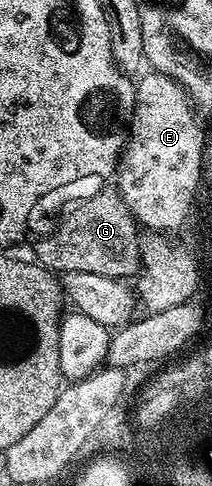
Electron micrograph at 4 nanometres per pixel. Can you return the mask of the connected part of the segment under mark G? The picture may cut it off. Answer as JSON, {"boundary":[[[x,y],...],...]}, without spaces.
{"boundary":[[[117,190],[98,191],[87,197],[83,203],[78,203],[58,223],[58,228],[51,235],[46,235],[34,247],[33,258],[39,267],[55,273],[75,271],[76,273],[100,273],[100,277],[112,277],[125,280],[126,275],[133,276],[139,270],[139,224],[118,196]]]}

